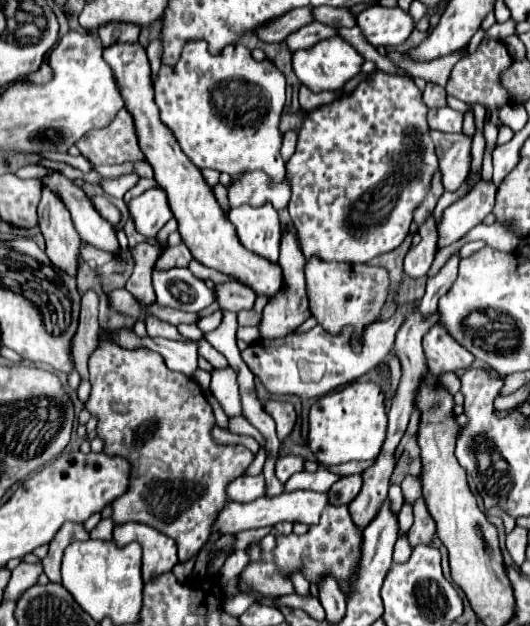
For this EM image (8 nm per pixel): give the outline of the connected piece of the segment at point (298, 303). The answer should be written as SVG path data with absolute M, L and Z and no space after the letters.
M287 233L281 239L281 255L279 255L279 265L283 269L283 277L285 277L285 289L275 295L263 309L263 317L259 323L259 333L261 339L279 339L283 335L289 335L291 331L295 331L303 321L307 321L311 317L309 311L309 303L307 303L307 293L305 293L305 275L303 275L303 265L305 265L305 257L301 253L301 249L297 247L297 241L291 233Z

